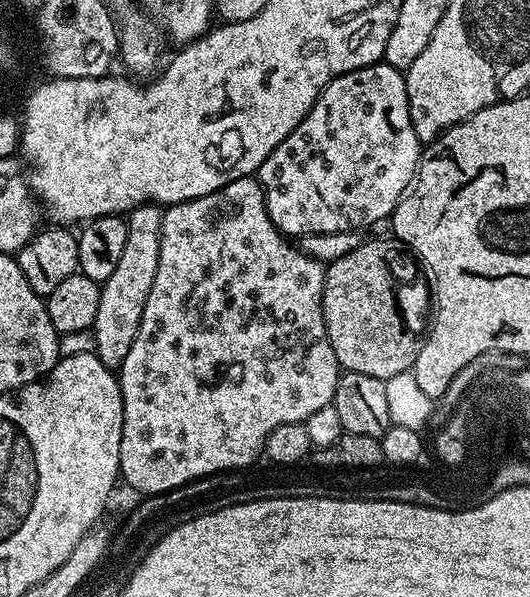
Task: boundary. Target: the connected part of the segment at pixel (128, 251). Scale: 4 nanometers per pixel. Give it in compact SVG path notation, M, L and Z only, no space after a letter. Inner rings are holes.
M155 205L134 207L126 216L127 236L125 249L117 269L100 286L101 305L97 305L97 317L93 334L95 336L95 355L109 368L118 369L133 346L133 337L141 325L141 313L145 313L145 301L149 289L153 289L153 277L157 277L157 261L161 247L161 221L163 211Z

